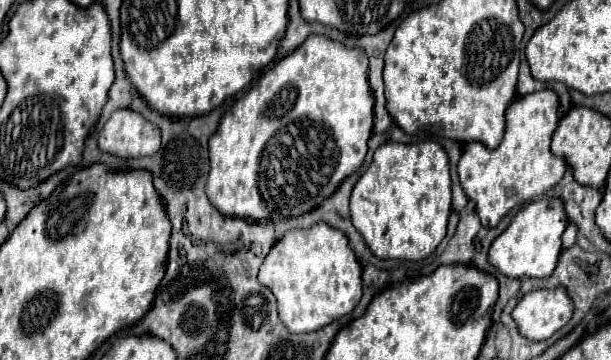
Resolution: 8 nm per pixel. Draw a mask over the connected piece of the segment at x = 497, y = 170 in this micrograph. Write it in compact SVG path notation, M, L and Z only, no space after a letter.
M540 90L526 96L518 96L506 110L506 132L504 140L496 150L488 150L482 142L468 142L464 154L458 162L458 176L468 198L476 202L476 212L486 228L494 228L506 212L514 206L528 202L536 196L542 196L546 190L556 186L566 172L566 160L562 156L554 156L550 150L552 134L558 126L558 96L552 90Z

